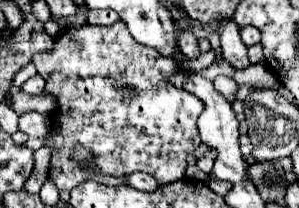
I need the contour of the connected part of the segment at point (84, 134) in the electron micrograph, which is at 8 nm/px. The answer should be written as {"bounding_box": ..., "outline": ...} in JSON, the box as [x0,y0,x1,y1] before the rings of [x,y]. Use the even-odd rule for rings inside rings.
{"bounding_box":[35,21,205,191],"outline":[[[117,21],[115,25],[109,25],[109,27],[95,27],[95,25],[83,25],[81,29],[69,29],[65,31],[61,37],[55,39],[55,49],[51,53],[45,53],[45,55],[35,55],[35,67],[37,67],[37,73],[47,81],[45,85],[45,91],[55,95],[57,97],[57,111],[53,113],[53,137],[47,141],[47,147],[59,147],[59,153],[53,151],[53,157],[51,157],[51,171],[49,171],[49,177],[53,179],[53,183],[57,185],[57,189],[65,189],[65,191],[71,191],[77,183],[83,183],[89,179],[89,175],[93,173],[105,173],[105,175],[115,175],[115,177],[125,177],[133,171],[145,171],[149,175],[153,175],[157,179],[159,185],[169,185],[177,179],[183,179],[185,177],[185,169],[187,169],[187,155],[193,153],[199,145],[201,145],[201,137],[199,137],[199,131],[197,131],[197,117],[201,115],[201,111],[205,109],[205,103],[201,99],[197,99],[195,95],[183,91],[183,89],[177,89],[173,85],[169,85],[165,81],[165,75],[171,75],[177,71],[177,65],[171,61],[171,59],[165,59],[161,55],[157,55],[157,51],[149,49],[149,47],[141,47],[141,43],[137,43],[133,39],[133,35],[129,33],[127,25],[123,21]],[[75,145],[83,145],[83,147],[89,147],[93,153],[95,153],[95,169],[91,171],[81,171],[77,163],[71,161],[71,147]]]}

